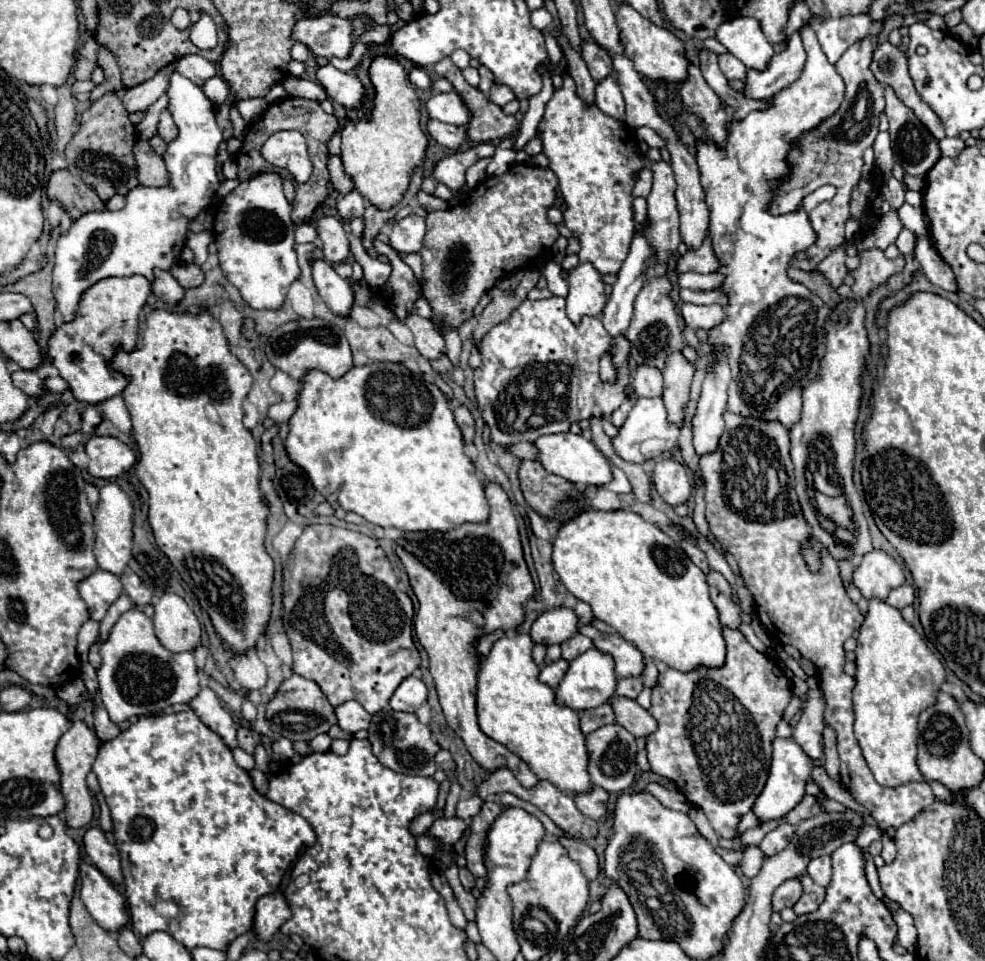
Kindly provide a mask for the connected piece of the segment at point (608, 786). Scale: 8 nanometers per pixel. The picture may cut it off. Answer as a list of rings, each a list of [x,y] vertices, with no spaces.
[[[606,725],[596,731],[592,731],[586,737],[586,747],[588,747],[588,773],[590,781],[610,793],[620,793],[628,789],[634,783],[634,775],[638,773],[638,765],[634,761],[636,757],[636,741],[634,735],[628,733],[620,725]]]

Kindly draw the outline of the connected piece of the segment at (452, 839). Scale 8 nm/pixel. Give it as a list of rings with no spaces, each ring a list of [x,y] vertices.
[[[438,817],[434,819],[434,823],[428,829],[428,837],[430,839],[438,839],[440,843],[452,845],[460,839],[460,835],[466,829],[466,821],[460,817]]]

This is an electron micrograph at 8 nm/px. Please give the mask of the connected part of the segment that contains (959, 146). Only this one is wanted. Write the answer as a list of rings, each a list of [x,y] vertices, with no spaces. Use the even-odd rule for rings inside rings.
[[[944,137],[940,141],[940,151],[942,151],[942,155],[948,155],[948,157],[956,157],[964,147],[966,147],[966,143],[960,137]]]

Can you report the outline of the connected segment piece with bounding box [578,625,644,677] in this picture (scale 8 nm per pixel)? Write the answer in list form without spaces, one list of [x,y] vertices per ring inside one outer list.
[[[580,625],[578,631],[590,637],[596,649],[602,649],[602,653],[610,653],[610,657],[614,657],[614,671],[618,677],[638,677],[642,673],[642,653],[632,643],[624,641],[618,633],[608,635],[592,625]]]

